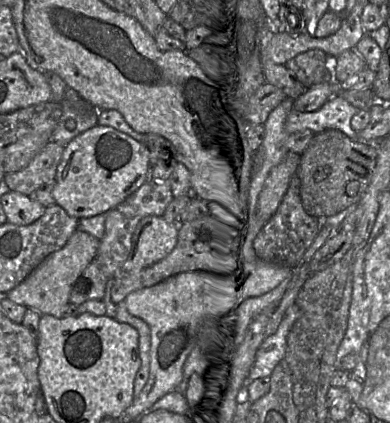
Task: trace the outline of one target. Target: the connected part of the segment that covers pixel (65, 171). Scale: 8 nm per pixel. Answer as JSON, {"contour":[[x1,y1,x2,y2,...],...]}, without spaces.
{"contour":[[95,125,65,145,51,193,68,215,81,219,106,213,149,179,147,146,109,126]]}

